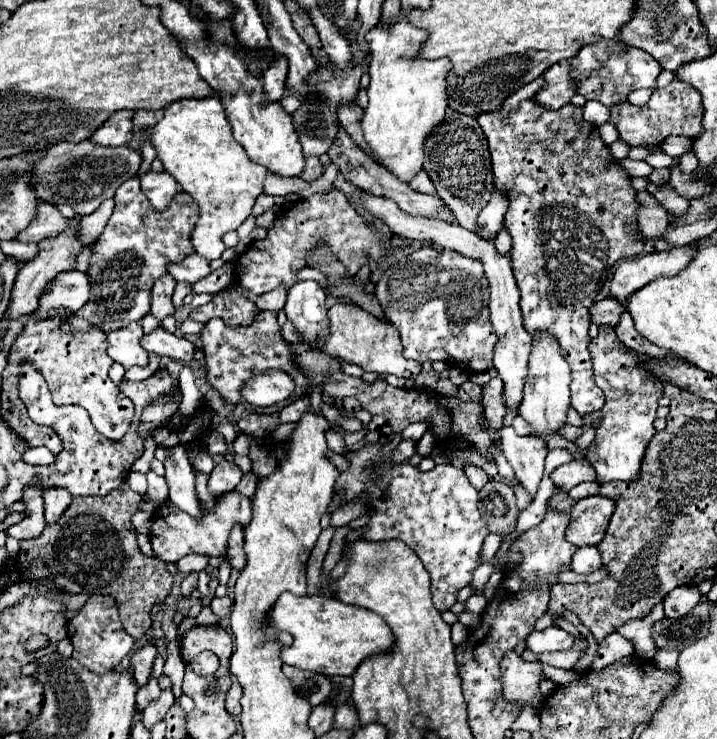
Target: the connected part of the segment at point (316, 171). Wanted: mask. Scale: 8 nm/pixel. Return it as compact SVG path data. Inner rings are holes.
M312 156L312 158L306 158L306 168L304 168L304 172L302 172L300 178L304 178L304 180L316 180L316 178L322 176L322 172L324 172L324 166L320 164L318 158Z

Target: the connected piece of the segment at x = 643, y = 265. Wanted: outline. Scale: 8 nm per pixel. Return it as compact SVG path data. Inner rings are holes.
M672 248L670 252L652 252L640 258L626 258L616 268L610 296L624 302L628 296L632 296L632 292L644 288L644 284L660 276L676 276L688 268L690 262L692 260L680 260L678 248Z

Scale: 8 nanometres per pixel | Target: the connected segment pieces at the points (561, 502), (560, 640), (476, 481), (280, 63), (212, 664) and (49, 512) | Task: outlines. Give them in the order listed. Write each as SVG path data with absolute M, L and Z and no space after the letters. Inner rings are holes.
M556 488L554 494L552 494L550 500L548 500L548 506L550 506L550 508L554 508L554 510L558 510L558 512L566 512L566 514L572 512L574 504L576 504L576 502L572 502L570 496L568 496L568 492L562 490L562 488Z
M550 626L542 632L532 632L526 638L526 648L534 654L542 652L556 652L556 650L570 650L574 646L574 636L564 632L558 626Z
M466 464L466 466L464 466L464 472L466 472L468 480L472 482L472 486L474 486L476 490L480 490L480 488L490 480L490 476L488 476L482 468L478 468L478 466L474 466L474 464Z
M276 56L276 64L264 72L264 90L266 100L280 100L286 88L286 74L288 74L288 62L284 56Z
M202 652L194 662L192 662L192 670L196 674L214 674L218 668L218 656L212 652Z
M48 488L44 492L44 514L46 514L46 524L54 524L68 504L72 502L72 496L64 488Z

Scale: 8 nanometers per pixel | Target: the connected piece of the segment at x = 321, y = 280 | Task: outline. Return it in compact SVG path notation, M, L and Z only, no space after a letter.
M312 267L303 268L298 272L297 276L299 280L315 280L326 290L329 287L329 283L324 274Z

